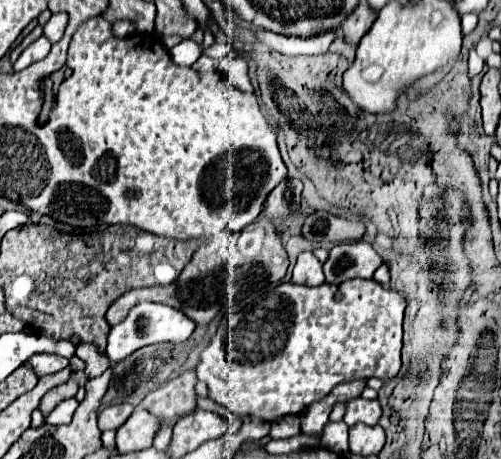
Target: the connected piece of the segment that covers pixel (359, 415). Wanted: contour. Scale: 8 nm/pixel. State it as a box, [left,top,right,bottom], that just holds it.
[345,397,381,427]

